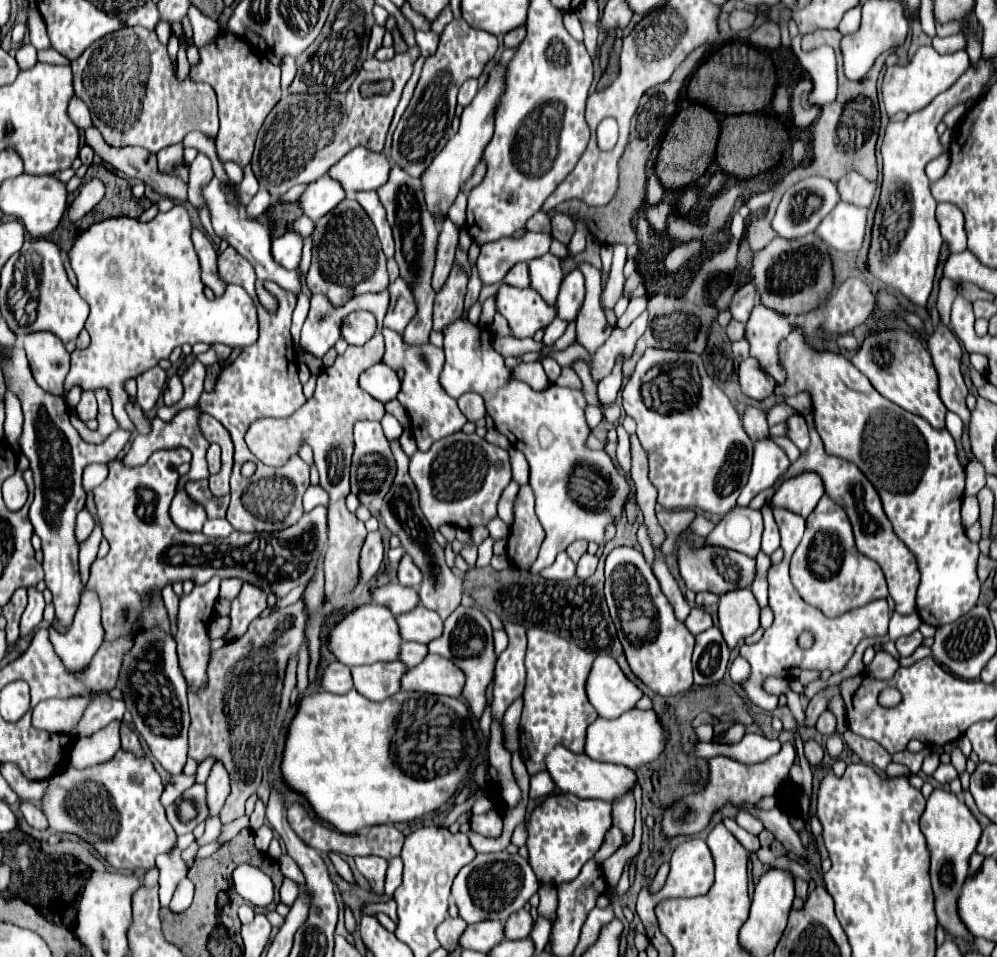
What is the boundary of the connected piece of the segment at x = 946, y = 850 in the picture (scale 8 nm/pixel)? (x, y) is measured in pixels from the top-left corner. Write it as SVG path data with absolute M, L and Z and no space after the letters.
M935 788L927 800L927 808L921 816L921 832L927 838L929 850L931 850L931 884L935 894L935 912L939 924L945 928L951 936L963 936L971 940L973 936L963 926L959 914L957 914L957 898L959 890L969 876L969 856L975 852L975 846L979 842L981 830L979 822L975 820L973 812L967 808L963 800L959 800L953 792Z

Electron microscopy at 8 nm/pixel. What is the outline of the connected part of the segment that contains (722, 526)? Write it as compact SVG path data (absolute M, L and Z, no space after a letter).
M737 506L715 524L715 528L705 538L705 544L731 548L755 558L761 548L761 532L763 532L761 510Z

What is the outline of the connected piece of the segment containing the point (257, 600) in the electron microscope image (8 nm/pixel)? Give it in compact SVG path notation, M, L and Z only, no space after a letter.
M243 582L239 596L231 602L231 614L229 614L231 626L223 636L223 640L229 642L243 636L251 620L261 616L265 608L267 608L267 594L259 590L259 586L251 586L249 582Z

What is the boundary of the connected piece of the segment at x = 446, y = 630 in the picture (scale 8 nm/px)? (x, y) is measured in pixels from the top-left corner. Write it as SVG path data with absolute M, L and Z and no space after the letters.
M459 606L443 624L445 624L443 626L443 636L431 640L427 644L427 648L433 654L439 654L439 656L451 660L455 666L459 666L459 670L463 670L465 686L463 686L461 698L467 702L473 718L479 720L481 714L483 714L483 708L487 704L485 692L487 692L489 682L493 680L493 670L495 670L495 660L497 660L497 654L493 650L491 624L489 624L487 616L481 610L465 608L465 606Z

